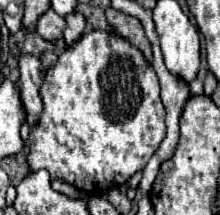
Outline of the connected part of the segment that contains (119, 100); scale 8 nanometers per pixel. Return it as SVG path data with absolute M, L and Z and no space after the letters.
M91 31L87 35L83 35L75 45L67 47L61 55L59 55L59 61L55 63L55 67L51 67L45 75L45 81L43 81L43 87L41 87L41 97L43 97L43 113L41 113L41 121L39 125L31 131L27 143L29 143L29 167L31 171L39 171L39 169L47 169L51 173L51 179L63 179L71 185L75 185L79 191L85 191L87 195L103 195L105 191L109 191L111 187L117 187L117 185L123 185L127 183L127 179L135 173L135 171L141 171L147 161L151 159L151 155L159 149L161 141L165 139L165 107L161 103L161 85L159 85L159 79L151 67L151 63L143 57L143 53L129 45L123 37L117 37L109 31Z

